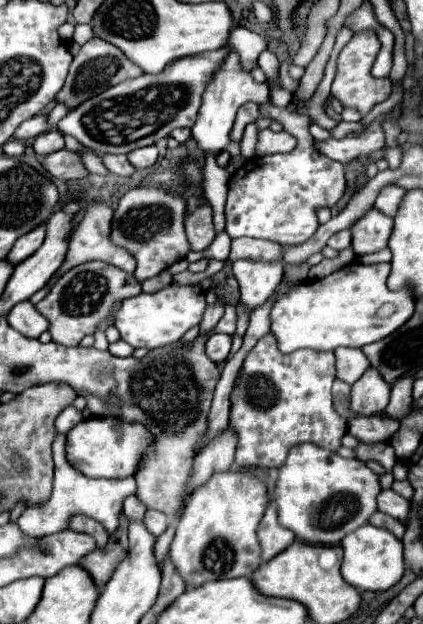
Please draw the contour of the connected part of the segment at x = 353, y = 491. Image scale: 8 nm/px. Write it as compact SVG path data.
M310 442L298 444L288 452L288 458L278 468L278 480L274 488L274 502L278 508L280 526L292 530L300 540L310 544L338 544L346 534L354 532L358 526L366 524L370 514L376 512L376 496L380 494L378 476L364 466L360 460L348 460L330 452L326 448L314 446Z

